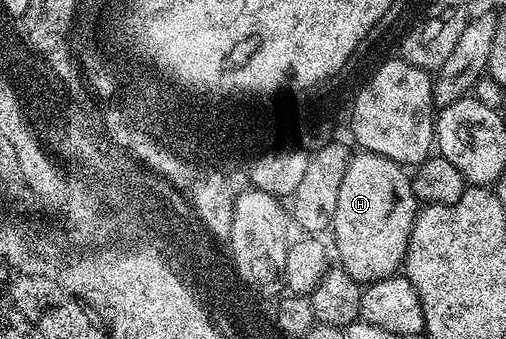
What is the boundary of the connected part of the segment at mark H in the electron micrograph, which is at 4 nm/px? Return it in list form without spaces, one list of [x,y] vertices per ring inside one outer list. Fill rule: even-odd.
[[[353,153],[348,159],[346,176],[342,176],[342,188],[338,188],[338,208],[330,227],[339,265],[361,284],[375,279],[388,264],[403,267],[417,213],[412,179],[397,159],[387,154]]]

